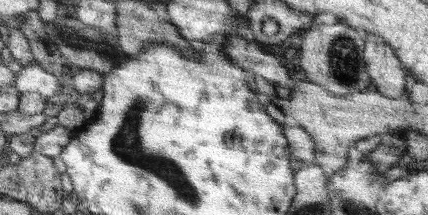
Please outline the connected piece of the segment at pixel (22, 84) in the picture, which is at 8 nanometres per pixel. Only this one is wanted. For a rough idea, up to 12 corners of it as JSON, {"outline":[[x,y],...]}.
{"outline":[[38,63],[24,67],[16,86],[21,92],[57,96],[62,80]]}

